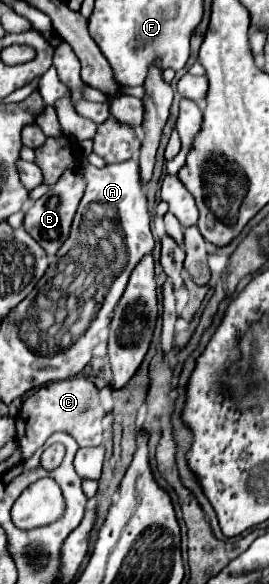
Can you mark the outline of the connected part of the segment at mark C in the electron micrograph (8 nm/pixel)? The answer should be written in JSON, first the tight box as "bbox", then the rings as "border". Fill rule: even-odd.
{"bbox":[16,377,106,459],"border":[[[72,377],[42,385],[36,393],[30,395],[30,399],[22,403],[22,409],[24,407],[28,417],[24,421],[16,421],[16,443],[22,451],[22,459],[32,457],[32,453],[40,449],[52,433],[58,431],[74,437],[80,447],[102,445],[102,419],[106,417],[106,411],[100,405],[100,389],[86,377]]]}

